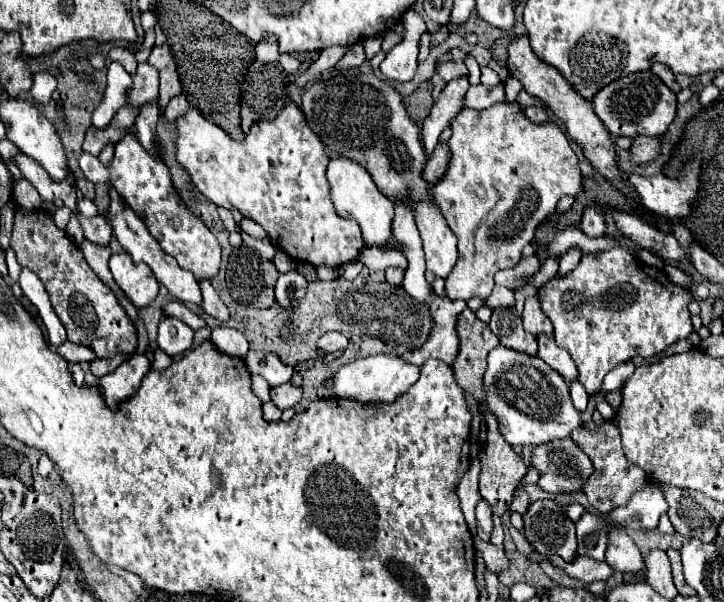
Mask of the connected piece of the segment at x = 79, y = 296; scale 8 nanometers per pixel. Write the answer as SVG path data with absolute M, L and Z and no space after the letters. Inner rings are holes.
M22 209L14 211L12 227L12 251L20 267L30 269L44 283L50 303L66 329L66 337L72 343L88 345L99 358L112 357L124 353L132 357L136 351L136 327L126 315L124 307L118 303L114 291L102 283L102 279L84 261L78 245L74 245L64 231L60 231L54 219L42 209ZM72 301L72 317L70 317Z

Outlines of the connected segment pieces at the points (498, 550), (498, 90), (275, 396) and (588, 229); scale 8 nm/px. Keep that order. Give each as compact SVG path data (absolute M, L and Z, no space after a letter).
M492 515L494 521L494 529L492 529L492 543L484 543L482 539L474 539L474 545L478 551L482 551L482 557L486 561L486 567L490 572L499 574L501 571L509 567L503 549L504 532L502 527L502 519L498 515Z
M498 83L496 87L474 85L466 93L466 105L470 109L486 109L500 101L504 101L504 83Z
M284 383L284 385L278 385L278 387L272 387L270 389L270 397L272 397L272 403L278 407L278 409L288 409L288 407L294 407L300 397L302 397L302 389L300 387L294 387L292 383Z
M590 205L590 207L586 207L586 211L584 211L584 215L582 215L580 227L582 227L582 231L584 231L588 237L602 237L602 235L604 235L604 229L606 229L604 219L606 219L606 217L598 211L598 205Z

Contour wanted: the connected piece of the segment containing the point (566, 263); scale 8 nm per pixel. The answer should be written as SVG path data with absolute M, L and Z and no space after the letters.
M572 249L572 251L568 251L568 253L564 253L562 257L560 257L560 265L558 265L558 273L556 275L564 275L564 273L570 273L578 263L580 263L580 257L582 257L582 253L578 251L578 249Z

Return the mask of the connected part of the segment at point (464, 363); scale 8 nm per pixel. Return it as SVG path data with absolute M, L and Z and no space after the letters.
M464 309L458 317L458 337L460 353L452 367L454 377L460 387L470 391L478 399L478 391L482 391L482 373L486 367L488 349L492 349L500 341L470 309Z

